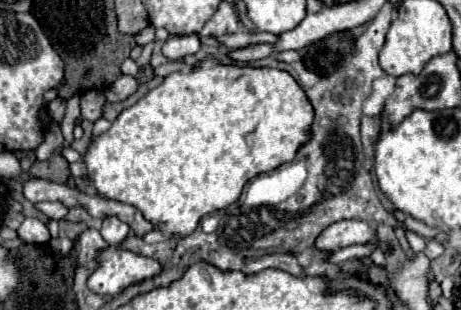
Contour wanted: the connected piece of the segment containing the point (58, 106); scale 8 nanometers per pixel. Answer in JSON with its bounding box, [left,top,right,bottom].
[47,98,65,122]

